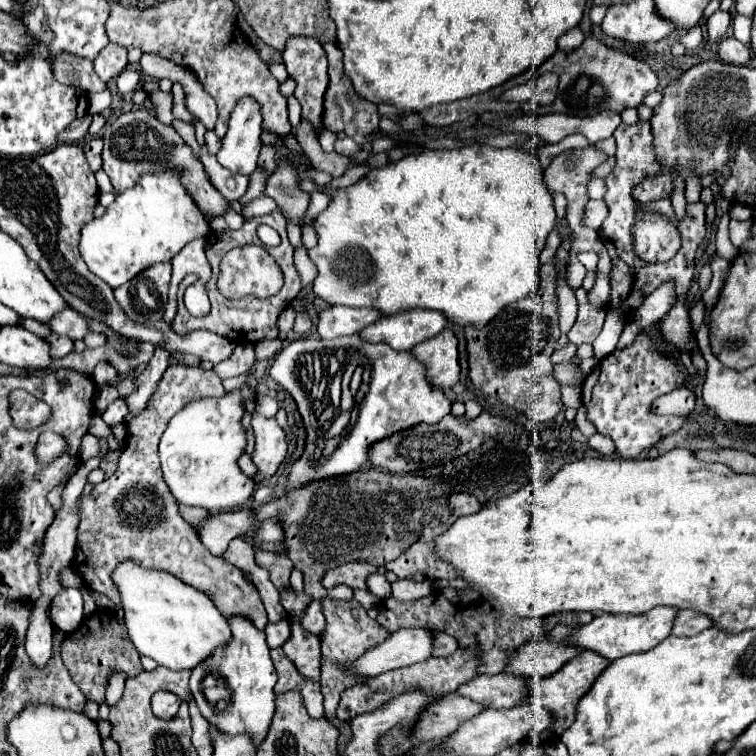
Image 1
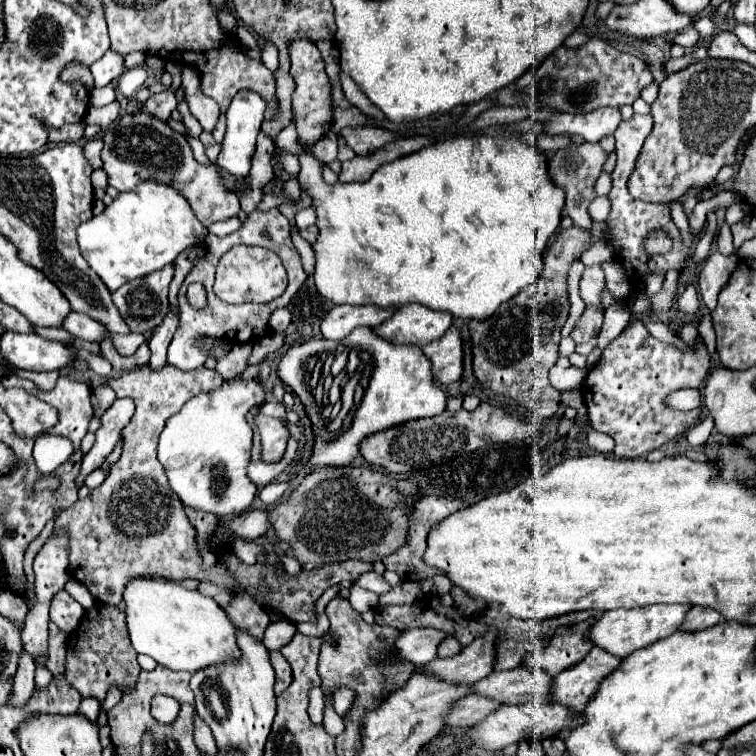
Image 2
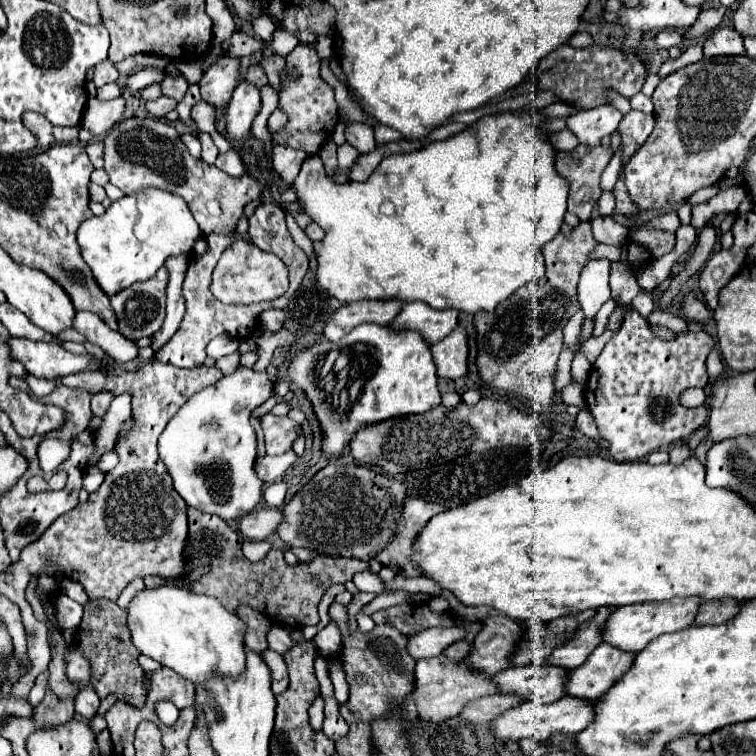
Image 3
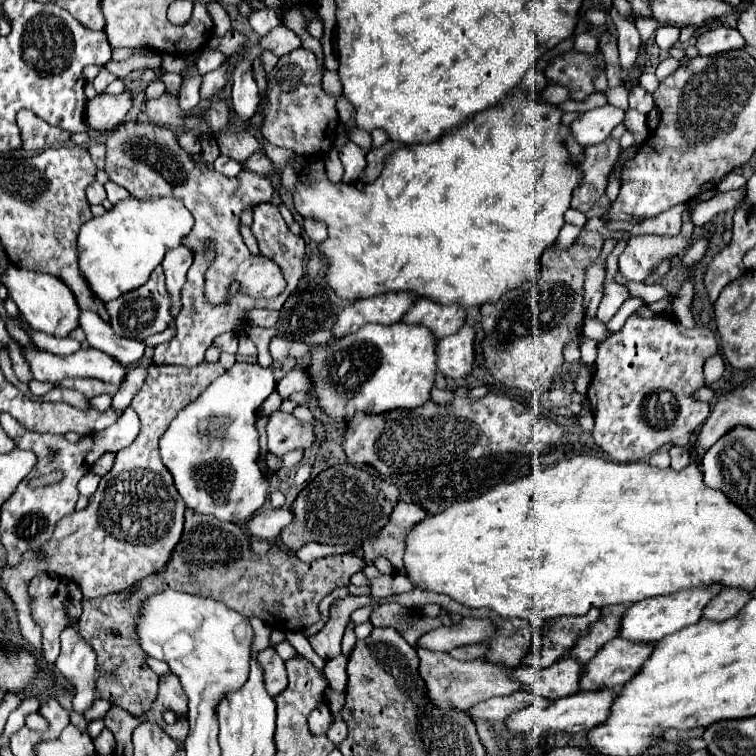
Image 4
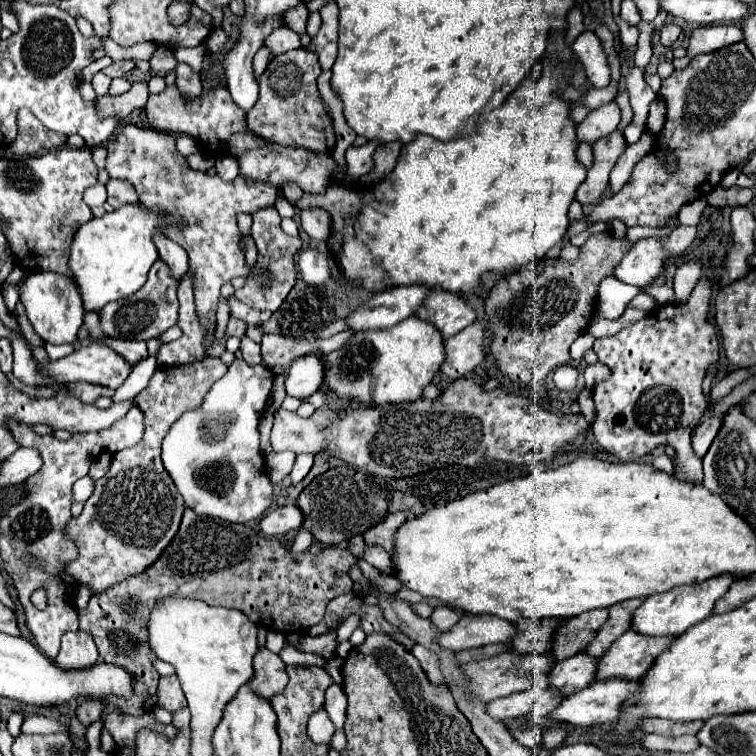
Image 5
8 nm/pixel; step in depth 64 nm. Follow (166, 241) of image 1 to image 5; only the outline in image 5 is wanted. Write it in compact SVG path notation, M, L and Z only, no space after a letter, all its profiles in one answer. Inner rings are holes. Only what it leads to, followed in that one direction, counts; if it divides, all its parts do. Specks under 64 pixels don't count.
M126 204L124 208L116 208L102 218L92 218L78 228L70 250L70 270L80 288L84 310L98 312L104 304L126 298L142 288L148 270L158 260L158 248L152 238L156 232L164 234L166 226L186 228L186 222L182 218L170 220L164 212L150 210L144 204Z

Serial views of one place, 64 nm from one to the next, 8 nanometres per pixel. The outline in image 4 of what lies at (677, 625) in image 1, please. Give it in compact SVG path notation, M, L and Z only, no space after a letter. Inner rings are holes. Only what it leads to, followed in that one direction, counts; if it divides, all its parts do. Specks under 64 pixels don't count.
M726 588L708 602L708 606L702 612L702 618L712 620L712 622L724 622L730 616L736 616L750 598L752 598L752 594L746 590Z

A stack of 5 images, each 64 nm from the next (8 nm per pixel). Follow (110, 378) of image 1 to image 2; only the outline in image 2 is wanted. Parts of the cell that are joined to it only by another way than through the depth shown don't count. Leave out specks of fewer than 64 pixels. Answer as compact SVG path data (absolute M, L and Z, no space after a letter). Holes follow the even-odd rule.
M78 350L76 354L86 359L89 363L90 369L93 370L97 375L104 378L110 377L112 366L105 358L94 355L90 352L86 352L86 350Z

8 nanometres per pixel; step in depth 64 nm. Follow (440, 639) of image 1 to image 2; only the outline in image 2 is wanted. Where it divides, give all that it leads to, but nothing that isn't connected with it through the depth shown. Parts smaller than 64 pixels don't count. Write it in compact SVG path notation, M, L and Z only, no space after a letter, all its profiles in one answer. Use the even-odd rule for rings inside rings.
M448 636L446 640L442 640L440 642L440 648L438 648L438 656L454 656L454 654L458 654L462 650L462 644L456 640L456 638L452 638L452 636Z

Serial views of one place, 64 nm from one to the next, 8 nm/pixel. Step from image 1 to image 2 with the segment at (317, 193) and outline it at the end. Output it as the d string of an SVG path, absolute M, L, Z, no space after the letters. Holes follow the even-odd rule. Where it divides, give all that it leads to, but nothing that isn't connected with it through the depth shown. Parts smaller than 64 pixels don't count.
M308 206L308 208L302 208L298 214L296 214L296 224L298 228L304 228L304 226L310 226L316 222L316 208L314 206Z

